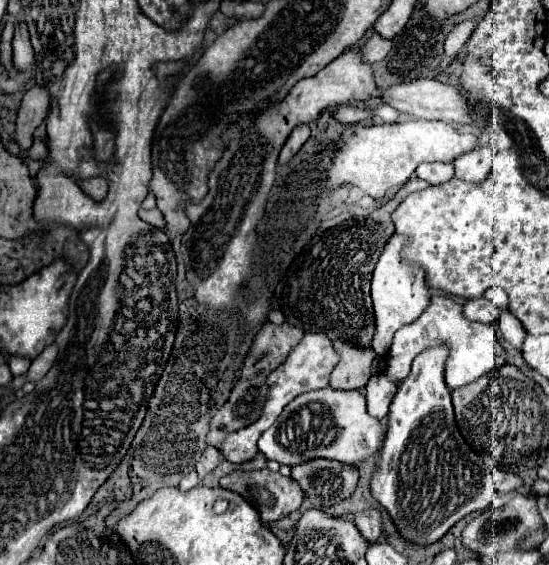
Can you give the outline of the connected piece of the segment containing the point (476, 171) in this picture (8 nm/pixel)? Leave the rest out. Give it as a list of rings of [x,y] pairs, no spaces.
[[[482,144],[482,146],[458,156],[458,160],[454,160],[456,176],[460,180],[474,182],[474,184],[482,182],[490,174],[492,156],[494,156],[494,148],[490,144]]]

